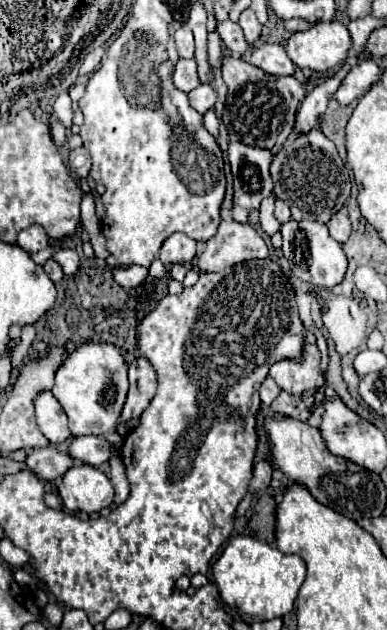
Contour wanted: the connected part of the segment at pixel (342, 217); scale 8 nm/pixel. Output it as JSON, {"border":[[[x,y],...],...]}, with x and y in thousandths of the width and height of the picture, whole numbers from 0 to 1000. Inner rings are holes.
{"border":[[[891,329],[858,341],[858,348],[848,351],[848,367],[853,367],[853,373],[873,386],[889,386],[899,379],[899,373],[904,373],[904,351],[899,351],[899,335]]]}

